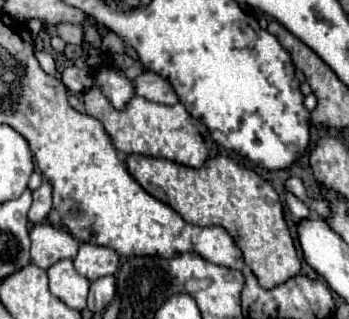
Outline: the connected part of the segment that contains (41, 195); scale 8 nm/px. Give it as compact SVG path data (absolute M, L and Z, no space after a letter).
M43 180L43 184L33 192L33 206L29 210L29 222L43 222L51 210L51 190L53 186L49 180Z

